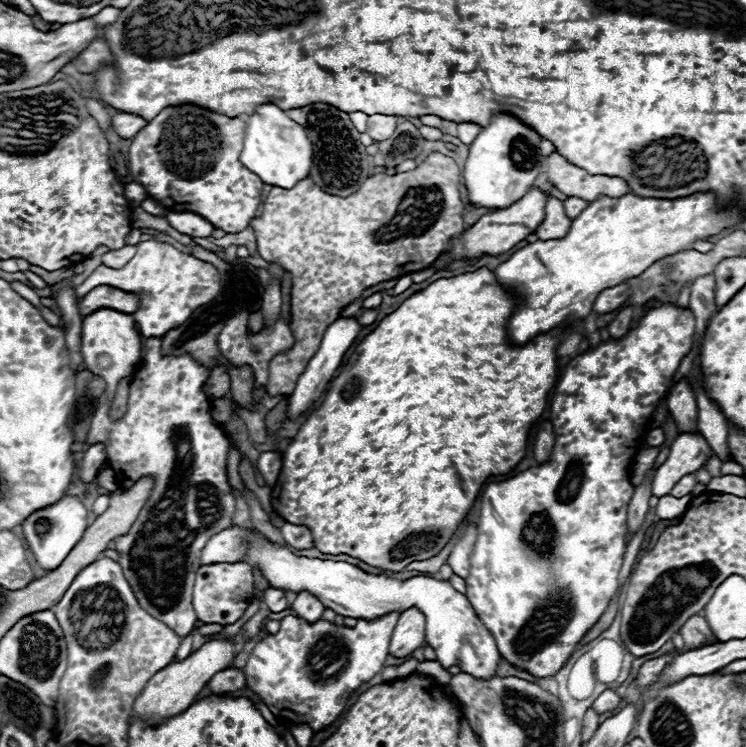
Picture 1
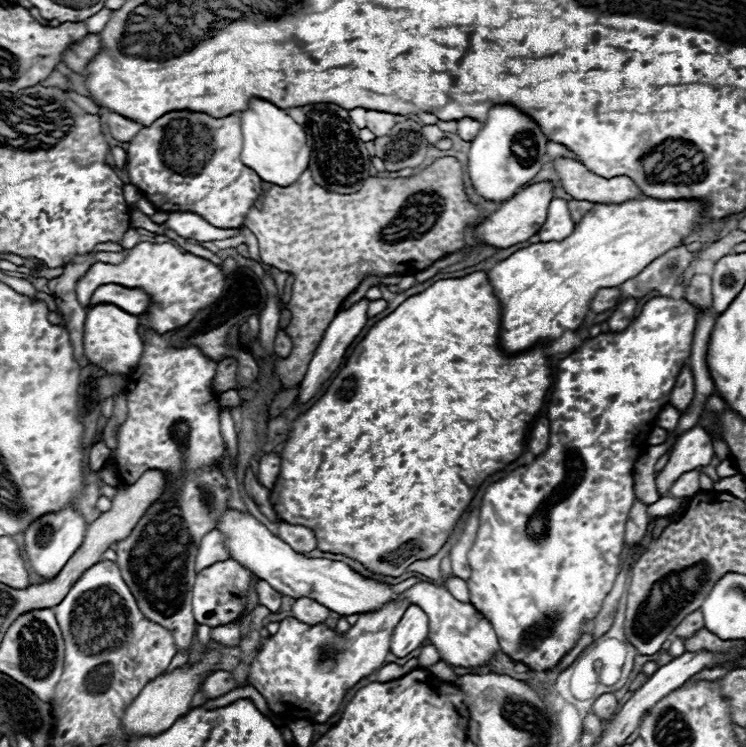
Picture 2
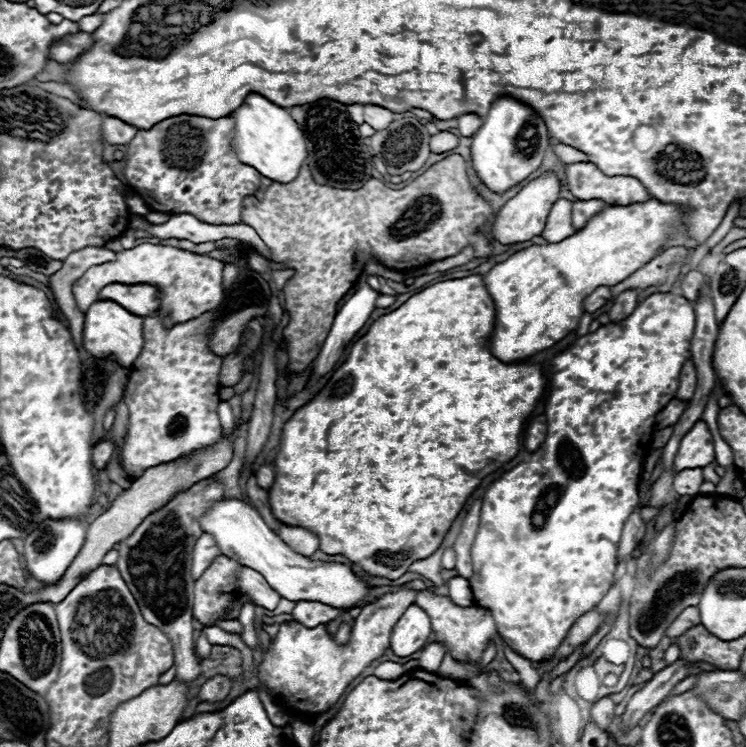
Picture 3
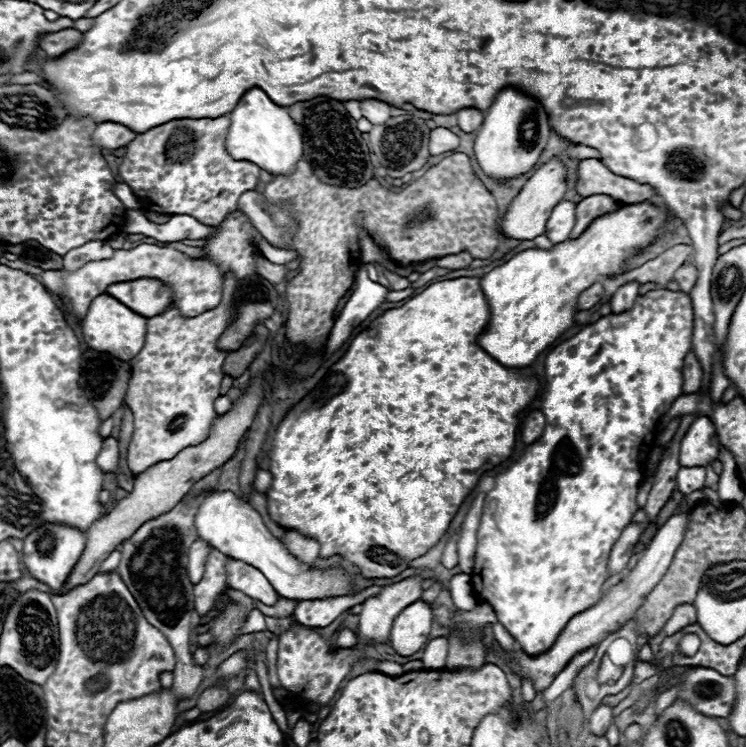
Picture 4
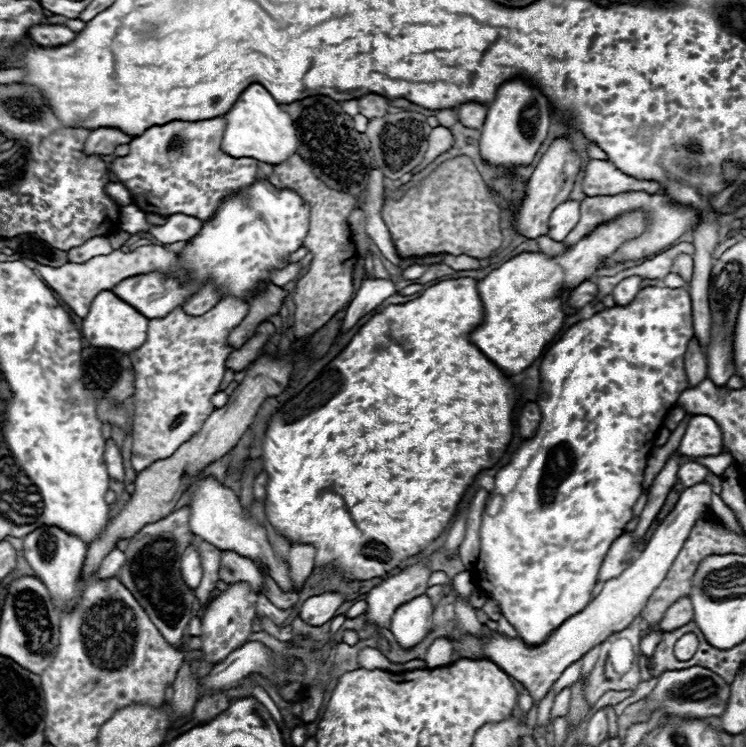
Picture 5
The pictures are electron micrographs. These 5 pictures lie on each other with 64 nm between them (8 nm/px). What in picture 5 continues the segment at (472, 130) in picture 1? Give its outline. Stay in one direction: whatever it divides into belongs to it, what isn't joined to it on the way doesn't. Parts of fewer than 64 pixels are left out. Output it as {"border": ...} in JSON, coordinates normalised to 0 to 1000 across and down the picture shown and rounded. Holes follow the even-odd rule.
{"border":[[[627,137],[614,145],[614,161],[625,171],[646,171],[649,158],[651,158],[651,142],[646,142],[646,139]]]}

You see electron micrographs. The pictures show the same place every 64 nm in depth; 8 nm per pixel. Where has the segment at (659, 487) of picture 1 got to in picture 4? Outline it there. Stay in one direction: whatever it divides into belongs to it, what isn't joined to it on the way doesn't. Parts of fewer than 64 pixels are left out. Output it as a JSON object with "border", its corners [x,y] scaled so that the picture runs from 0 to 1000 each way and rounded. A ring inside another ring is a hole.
{"border":[[[936,557],[912,594],[912,624],[946,624],[962,613],[962,584],[946,557]]]}

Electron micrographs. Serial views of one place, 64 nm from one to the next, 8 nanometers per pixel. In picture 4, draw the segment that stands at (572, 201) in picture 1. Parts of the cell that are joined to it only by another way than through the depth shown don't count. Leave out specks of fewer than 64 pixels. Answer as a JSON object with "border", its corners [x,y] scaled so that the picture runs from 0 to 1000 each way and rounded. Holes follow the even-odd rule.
{"border":[[[791,262],[791,265],[783,265],[780,270],[772,273],[772,297],[769,297],[769,305],[767,305],[767,313],[764,319],[775,319],[796,292],[812,286],[812,284],[820,284],[826,278],[836,276],[834,270],[826,270],[815,262]]]}

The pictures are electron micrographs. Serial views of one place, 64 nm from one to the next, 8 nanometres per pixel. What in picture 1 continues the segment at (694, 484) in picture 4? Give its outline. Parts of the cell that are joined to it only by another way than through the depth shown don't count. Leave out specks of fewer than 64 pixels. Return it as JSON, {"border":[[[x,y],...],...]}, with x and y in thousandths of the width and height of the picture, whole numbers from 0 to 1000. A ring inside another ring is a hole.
{"border":[[[922,635],[922,637],[917,637],[914,643],[909,643],[909,645],[906,645],[906,651],[898,656],[898,664],[914,667],[914,664],[925,661],[925,659],[928,659],[928,653],[930,653],[930,648],[933,648],[930,635]]]}

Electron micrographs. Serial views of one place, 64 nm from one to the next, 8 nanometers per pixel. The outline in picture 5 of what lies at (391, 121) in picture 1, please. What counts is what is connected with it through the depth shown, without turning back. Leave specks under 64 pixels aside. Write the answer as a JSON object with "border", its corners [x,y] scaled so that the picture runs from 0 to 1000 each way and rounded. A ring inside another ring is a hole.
{"border":[[[493,126],[488,131],[480,131],[480,142],[483,142],[483,153],[491,155],[493,161],[504,161],[504,158],[515,158],[520,153],[520,134],[509,131],[504,126]]]}

